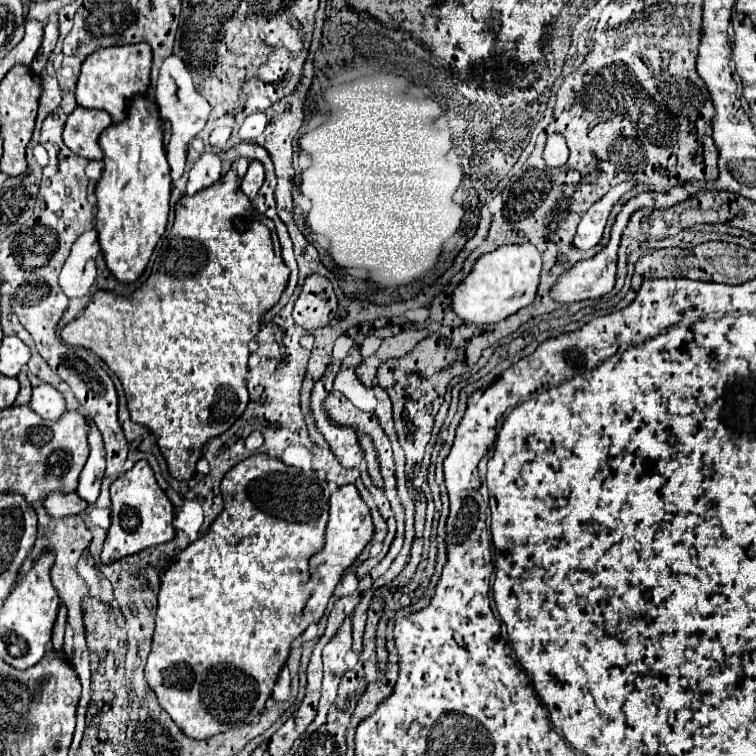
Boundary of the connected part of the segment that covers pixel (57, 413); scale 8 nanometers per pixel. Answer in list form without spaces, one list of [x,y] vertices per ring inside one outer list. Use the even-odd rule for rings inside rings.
[[[41,384],[41,386],[33,388],[31,408],[41,418],[57,422],[61,418],[61,414],[65,412],[65,398],[51,384]]]

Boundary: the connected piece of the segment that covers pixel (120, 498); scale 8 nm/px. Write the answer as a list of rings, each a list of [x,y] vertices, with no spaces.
[[[139,460],[133,466],[133,470],[121,474],[111,484],[111,528],[105,538],[101,562],[111,564],[125,556],[137,554],[145,548],[169,542],[171,538],[175,538],[173,518],[175,518],[175,508],[171,500],[159,488],[149,464],[145,460]]]

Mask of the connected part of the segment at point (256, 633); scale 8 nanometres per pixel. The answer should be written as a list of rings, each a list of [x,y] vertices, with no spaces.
[[[261,452],[241,460],[225,474],[221,494],[225,508],[207,534],[191,542],[161,572],[153,646],[145,666],[145,678],[155,690],[159,704],[193,740],[241,728],[249,722],[251,714],[265,710],[265,702],[273,694],[293,640],[311,622],[319,620],[319,616],[303,614],[307,600],[315,598],[319,606],[327,606],[341,576],[353,566],[375,534],[369,506],[353,484],[345,484],[331,494],[327,480],[319,480],[313,470],[303,472],[285,466],[279,458]]]

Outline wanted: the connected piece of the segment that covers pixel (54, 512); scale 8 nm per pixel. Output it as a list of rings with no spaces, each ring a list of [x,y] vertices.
[[[77,492],[71,494],[49,494],[43,502],[43,506],[47,508],[47,512],[53,518],[61,518],[61,516],[69,516],[69,514],[81,514],[87,510],[87,502],[83,502],[81,498],[77,498]]]

